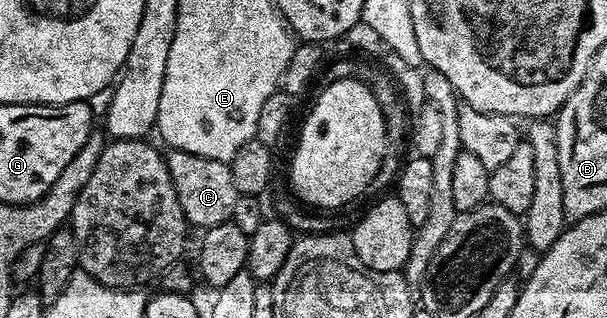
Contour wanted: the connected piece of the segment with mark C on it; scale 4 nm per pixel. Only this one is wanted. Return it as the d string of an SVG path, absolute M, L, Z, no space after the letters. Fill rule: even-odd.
M173 149L167 151L166 161L170 180L174 184L174 192L178 192L178 204L182 204L184 219L189 227L207 228L231 219L234 204L238 204L240 193L238 188L234 188L234 176L229 163Z

